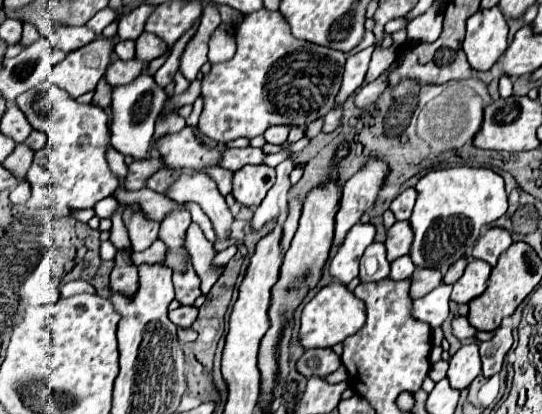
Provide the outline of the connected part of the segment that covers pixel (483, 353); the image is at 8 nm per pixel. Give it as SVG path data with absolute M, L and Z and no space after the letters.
M509 320L497 328L495 336L489 342L479 344L479 356L481 356L485 378L491 378L501 370L505 354L509 352L511 344L513 344L513 338L511 338L511 322Z

